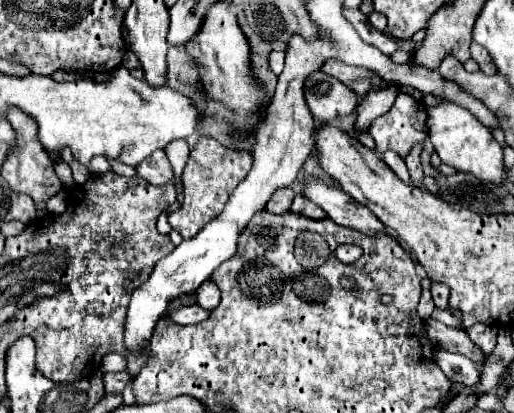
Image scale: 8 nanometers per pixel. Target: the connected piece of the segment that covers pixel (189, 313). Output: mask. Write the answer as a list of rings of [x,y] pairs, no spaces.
[[[198,304],[184,306],[184,308],[178,308],[176,312],[170,312],[170,318],[176,324],[198,324],[198,322],[204,322],[208,316],[210,316],[210,310],[204,310]]]

